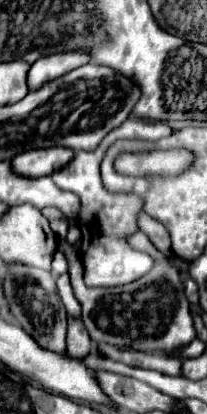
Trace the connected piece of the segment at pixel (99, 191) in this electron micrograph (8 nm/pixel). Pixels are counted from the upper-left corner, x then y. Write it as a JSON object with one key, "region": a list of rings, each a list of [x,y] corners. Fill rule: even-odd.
{"region":[[[128,118],[120,128],[112,130],[96,150],[74,150],[74,160],[66,164],[62,170],[56,170],[50,178],[62,190],[74,192],[82,200],[82,210],[76,218],[76,224],[82,232],[82,264],[84,264],[84,280],[94,288],[110,288],[130,284],[132,280],[144,276],[152,268],[152,258],[144,252],[134,250],[128,244],[128,238],[138,232],[138,214],[142,212],[142,198],[138,194],[122,194],[110,192],[104,188],[100,180],[100,160],[104,158],[106,148],[118,138],[140,138],[140,126],[150,124],[168,124],[168,122],[152,122],[140,118]]]}

